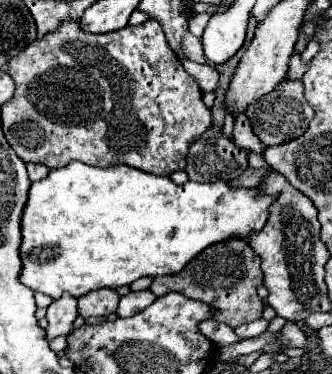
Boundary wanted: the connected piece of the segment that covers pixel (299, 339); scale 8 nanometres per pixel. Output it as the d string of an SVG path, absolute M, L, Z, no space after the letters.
M287 323L287 325L281 329L279 341L283 343L283 347L305 347L305 345L307 345L305 333L303 333L295 323Z

